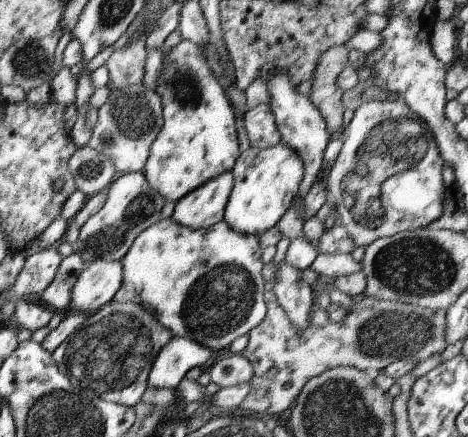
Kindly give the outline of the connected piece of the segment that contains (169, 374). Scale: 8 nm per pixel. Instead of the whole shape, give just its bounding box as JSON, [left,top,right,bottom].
[147,338,213,390]

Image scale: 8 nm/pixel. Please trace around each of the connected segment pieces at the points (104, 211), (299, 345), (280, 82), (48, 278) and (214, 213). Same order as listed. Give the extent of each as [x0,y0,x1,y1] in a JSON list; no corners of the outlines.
[[73,172,165,264],[239,290,447,418],[267,70,329,206],[7,248,63,298],[171,172,233,230]]

